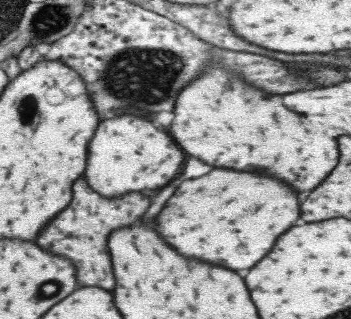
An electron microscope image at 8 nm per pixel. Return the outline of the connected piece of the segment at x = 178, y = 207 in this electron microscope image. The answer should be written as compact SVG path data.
M212 169L194 181L186 179L178 185L178 195L174 191L162 207L162 215L158 213L156 229L180 255L240 271L258 263L270 251L276 237L296 219L298 199L286 183L244 171Z

